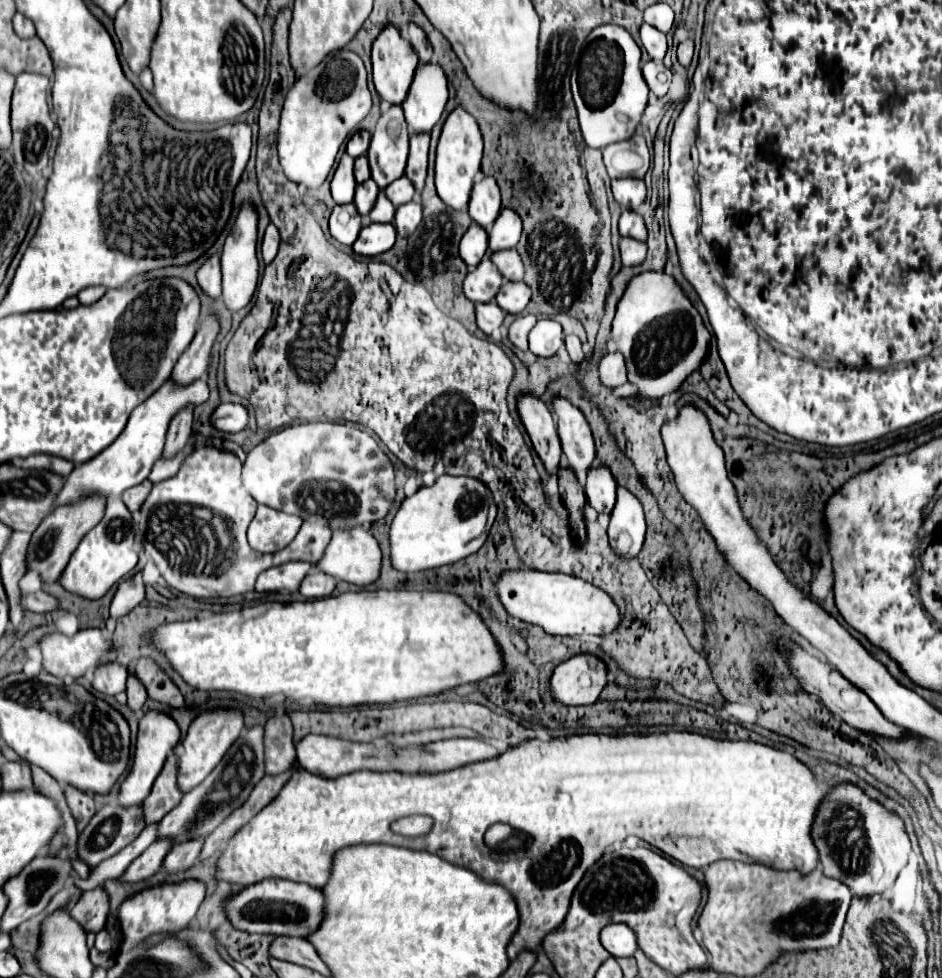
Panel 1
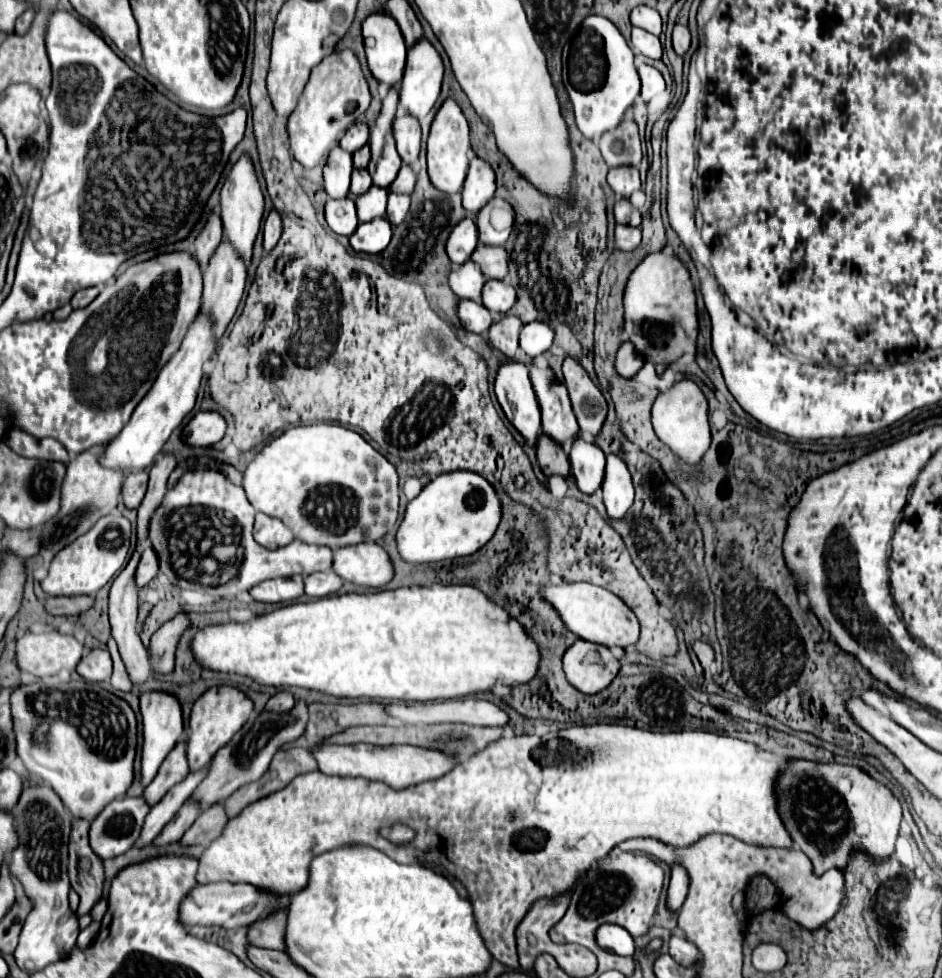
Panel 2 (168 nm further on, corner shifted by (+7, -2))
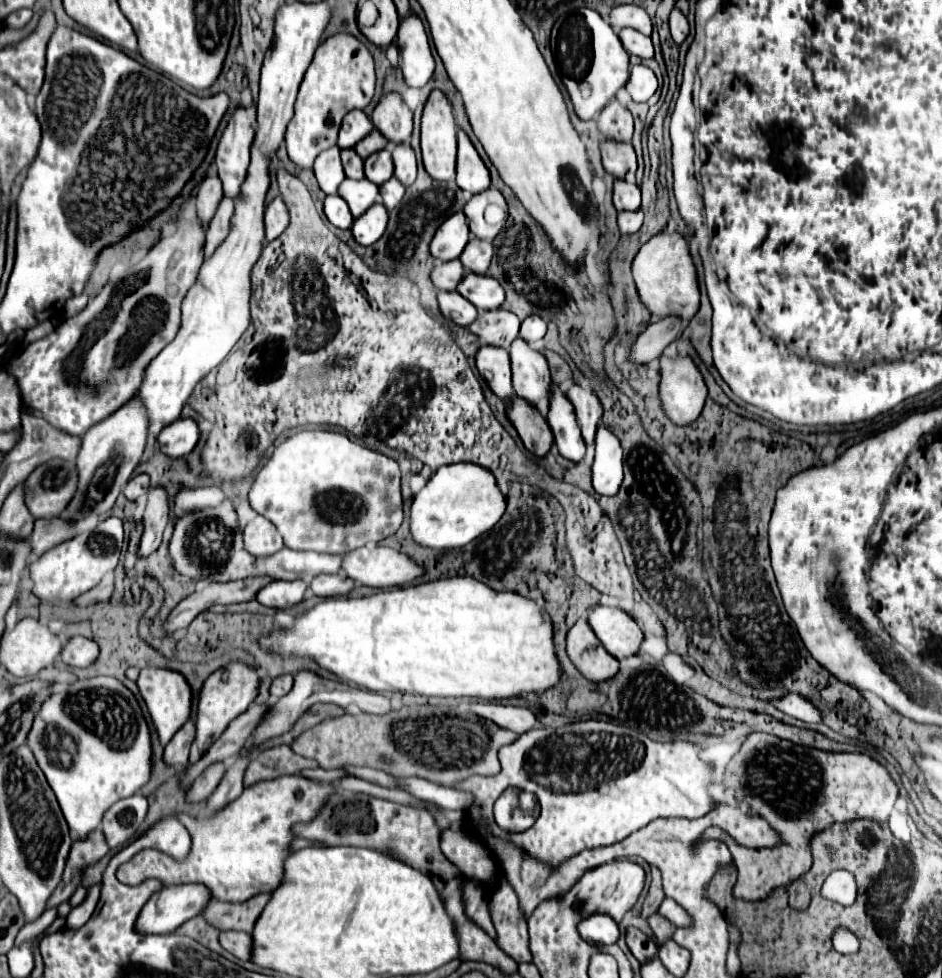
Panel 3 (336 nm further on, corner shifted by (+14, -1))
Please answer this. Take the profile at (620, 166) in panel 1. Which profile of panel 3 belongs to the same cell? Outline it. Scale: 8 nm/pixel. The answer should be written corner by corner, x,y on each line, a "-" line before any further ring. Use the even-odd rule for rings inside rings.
617,99
611,101
609,107
605,107
597,117
599,133
603,137
615,139
615,141
631,141
633,135
633,117
627,107
623,107

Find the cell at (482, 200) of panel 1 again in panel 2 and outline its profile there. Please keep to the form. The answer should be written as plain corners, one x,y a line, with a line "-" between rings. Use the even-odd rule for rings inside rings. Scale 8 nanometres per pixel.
470,154
470,170
464,182
462,206
472,214
474,220
476,220
476,214
492,200
494,190
496,190
496,184
494,184
494,172
490,164

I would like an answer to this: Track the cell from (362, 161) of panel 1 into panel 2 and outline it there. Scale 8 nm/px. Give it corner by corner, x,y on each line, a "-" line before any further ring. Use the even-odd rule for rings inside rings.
368,144
362,146
360,150
356,150
356,154
352,154
352,158
354,158
354,168
366,168
368,162
370,162
370,148
368,148

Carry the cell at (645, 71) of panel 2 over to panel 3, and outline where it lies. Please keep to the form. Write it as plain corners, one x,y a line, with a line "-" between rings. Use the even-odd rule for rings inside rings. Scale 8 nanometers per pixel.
633,65
627,81
627,91
633,101
643,103
657,91
657,77
655,73
645,65

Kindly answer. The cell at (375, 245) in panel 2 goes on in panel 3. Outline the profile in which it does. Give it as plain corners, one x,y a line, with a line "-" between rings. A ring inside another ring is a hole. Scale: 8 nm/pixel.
375,203
369,207
359,219
353,223
353,235
355,241
361,245
373,245
387,227
387,209
381,203

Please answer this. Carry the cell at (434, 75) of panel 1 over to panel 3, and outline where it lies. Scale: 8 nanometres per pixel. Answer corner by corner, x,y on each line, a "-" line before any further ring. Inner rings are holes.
409,13
409,17
401,19
397,45
399,45
401,69
407,85
415,89
423,87
433,75
435,61
431,55
423,21
415,13

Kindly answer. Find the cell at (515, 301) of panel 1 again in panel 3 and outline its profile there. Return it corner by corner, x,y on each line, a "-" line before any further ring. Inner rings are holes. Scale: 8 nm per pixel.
469,271
461,279
461,285
457,285
457,293
469,299
477,309
497,309
505,301
505,291
497,279

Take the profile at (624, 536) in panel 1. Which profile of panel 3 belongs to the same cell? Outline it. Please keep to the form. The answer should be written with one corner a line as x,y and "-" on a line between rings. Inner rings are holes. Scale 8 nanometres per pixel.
603,425
597,427
597,449
593,463
593,487
601,495
615,495
623,481
623,449
617,437

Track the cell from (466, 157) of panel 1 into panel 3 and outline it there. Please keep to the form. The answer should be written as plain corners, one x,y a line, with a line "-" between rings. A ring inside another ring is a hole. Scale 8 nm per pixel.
433,89
425,109
423,109
423,119
421,119
421,151
423,151
423,165
427,173
437,179
437,181
449,181
455,177
455,153
457,153
457,129
455,129
455,119
451,105
447,97
439,91

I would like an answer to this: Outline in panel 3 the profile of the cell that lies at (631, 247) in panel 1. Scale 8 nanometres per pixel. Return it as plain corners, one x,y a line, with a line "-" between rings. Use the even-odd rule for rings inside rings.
637,209
637,211
621,211
617,221
619,221
619,229
621,229
623,235
637,233
641,223
643,223
643,213
641,213
641,209

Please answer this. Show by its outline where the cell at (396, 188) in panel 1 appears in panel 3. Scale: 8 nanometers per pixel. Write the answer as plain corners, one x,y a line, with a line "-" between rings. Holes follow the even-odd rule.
395,145
391,149
393,153
393,165
395,165
395,177
409,187
415,177
417,177
417,161
415,161
415,153
411,149
411,145

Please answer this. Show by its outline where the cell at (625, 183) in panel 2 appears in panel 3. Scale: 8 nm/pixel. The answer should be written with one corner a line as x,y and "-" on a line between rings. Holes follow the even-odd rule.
601,139
601,155
603,155
603,167
607,173
611,173
617,179
635,179
637,171
637,159
633,145
617,145
617,141
605,141

